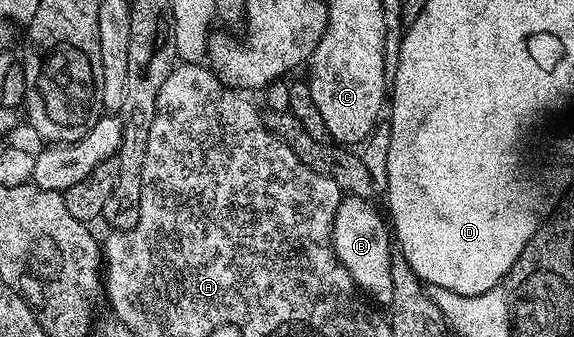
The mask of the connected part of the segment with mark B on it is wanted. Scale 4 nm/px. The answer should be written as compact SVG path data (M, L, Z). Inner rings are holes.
M346 195L342 197L333 221L333 247L337 259L351 272L357 286L366 294L373 294L378 305L393 303L394 285L391 281L390 260L393 255L393 240L384 218L368 199Z

